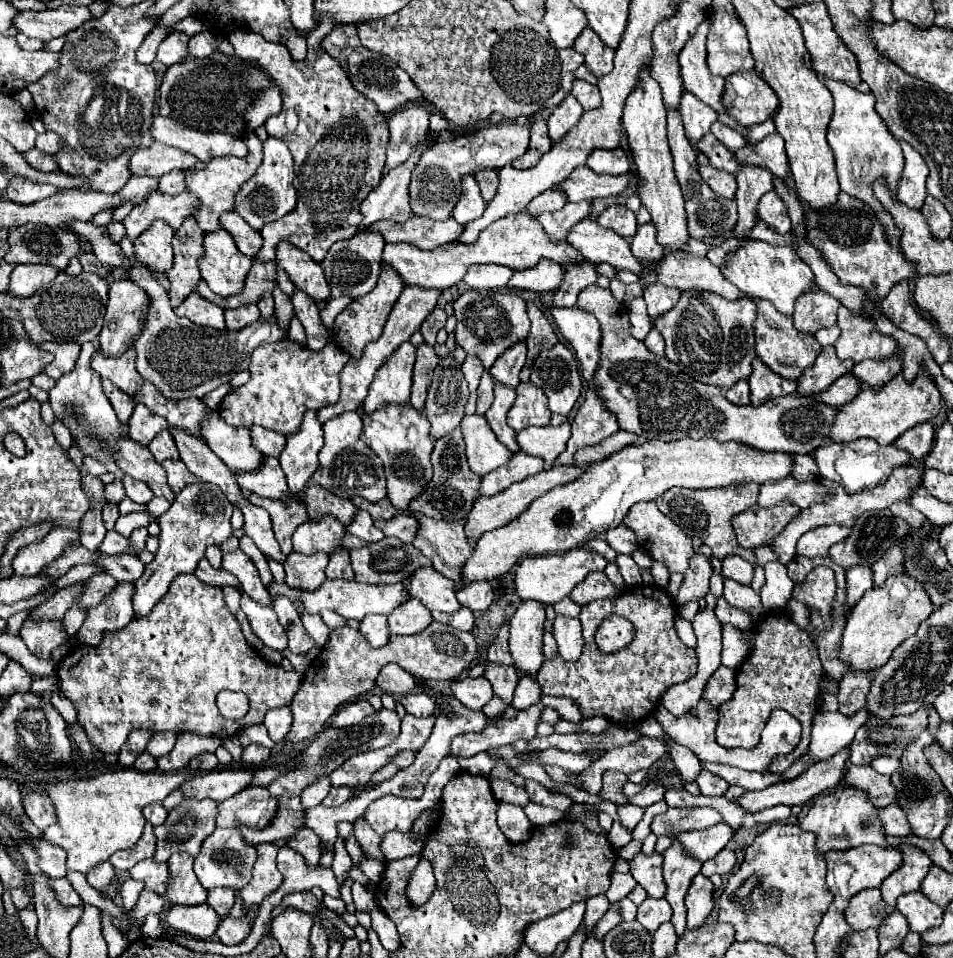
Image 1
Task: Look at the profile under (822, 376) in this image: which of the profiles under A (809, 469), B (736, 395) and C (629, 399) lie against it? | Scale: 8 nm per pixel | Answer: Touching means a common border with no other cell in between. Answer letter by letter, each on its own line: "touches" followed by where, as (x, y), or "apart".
A: apart
B: apart
C: touches (804, 395)

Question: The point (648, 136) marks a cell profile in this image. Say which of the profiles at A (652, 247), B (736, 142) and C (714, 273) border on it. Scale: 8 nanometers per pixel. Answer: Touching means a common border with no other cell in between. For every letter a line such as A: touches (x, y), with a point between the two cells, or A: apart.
A: touches (656, 236)
B: apart
C: touches (675, 251)

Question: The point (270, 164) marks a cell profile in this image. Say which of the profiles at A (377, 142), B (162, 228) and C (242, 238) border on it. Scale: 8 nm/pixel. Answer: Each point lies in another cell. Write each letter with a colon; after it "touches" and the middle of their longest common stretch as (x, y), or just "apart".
A: touches (291, 182)
B: apart
C: touches (245, 220)

